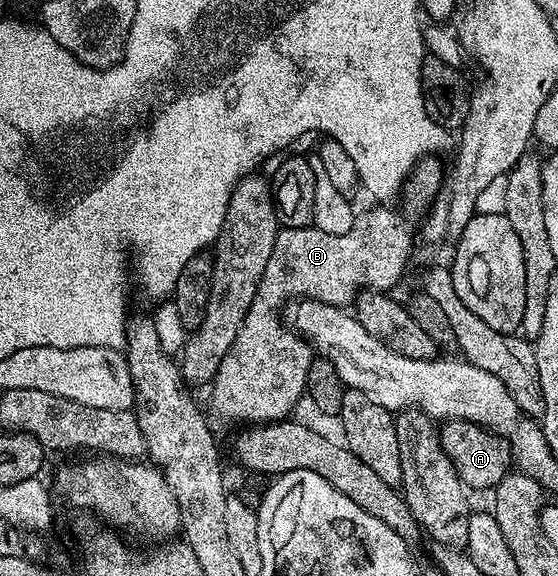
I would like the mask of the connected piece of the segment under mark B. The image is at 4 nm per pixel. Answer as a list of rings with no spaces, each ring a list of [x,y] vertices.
[[[374,205],[371,211],[361,212],[352,229],[339,235],[324,233],[313,225],[282,227],[236,341],[224,353],[214,382],[209,384],[211,409],[230,423],[242,423],[238,425],[285,420],[306,395],[310,359],[306,340],[291,330],[280,314],[284,305],[299,299],[318,299],[342,309],[365,290],[389,292],[406,271],[413,243],[409,225],[390,205]]]

